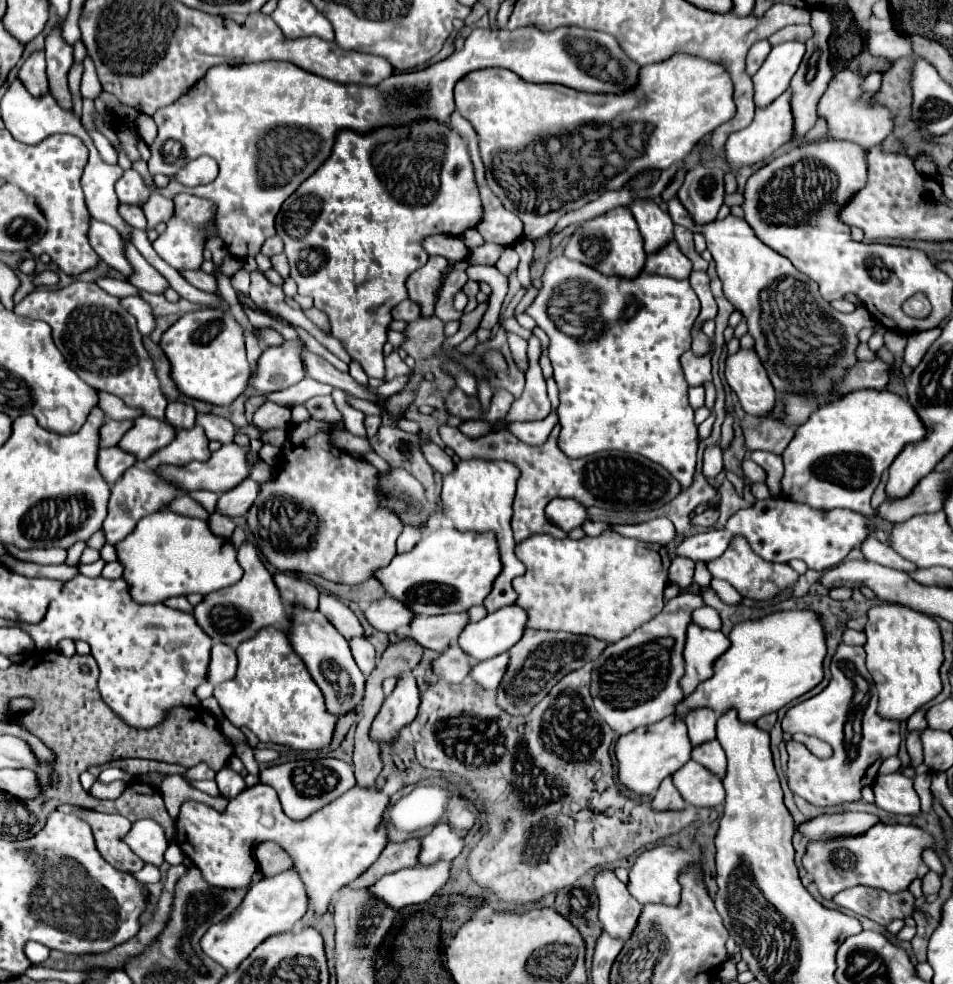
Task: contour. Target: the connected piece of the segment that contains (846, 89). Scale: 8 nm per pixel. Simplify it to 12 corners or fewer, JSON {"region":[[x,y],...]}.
{"region":[[862,75],[832,77],[818,103],[832,139],[870,149],[892,131],[886,107],[860,91]]}

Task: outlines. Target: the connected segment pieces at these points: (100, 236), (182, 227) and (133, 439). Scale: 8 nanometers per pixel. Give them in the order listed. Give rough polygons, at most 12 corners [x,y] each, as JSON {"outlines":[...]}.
{"outlines":[[[92,221],[88,237],[106,265],[132,277],[124,239],[112,225]],[[178,195],[152,247],[178,271],[200,269],[212,201]],[[142,415],[120,449],[144,463],[174,439],[166,421]]]}

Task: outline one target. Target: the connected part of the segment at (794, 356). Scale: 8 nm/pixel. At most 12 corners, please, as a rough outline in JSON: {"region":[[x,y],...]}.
{"region":[[740,217],[704,231],[780,397],[856,365],[840,313]]}

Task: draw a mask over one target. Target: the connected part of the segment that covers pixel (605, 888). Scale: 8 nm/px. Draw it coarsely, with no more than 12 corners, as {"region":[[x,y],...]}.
{"region":[[610,869],[594,877],[598,917],[626,939],[642,905]]}

